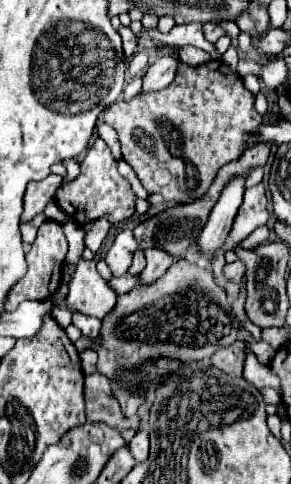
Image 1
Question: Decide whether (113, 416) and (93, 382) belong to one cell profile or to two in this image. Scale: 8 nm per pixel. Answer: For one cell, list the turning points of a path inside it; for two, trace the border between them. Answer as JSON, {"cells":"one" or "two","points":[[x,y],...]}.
{"cells":"one","points":[[103,399]]}

